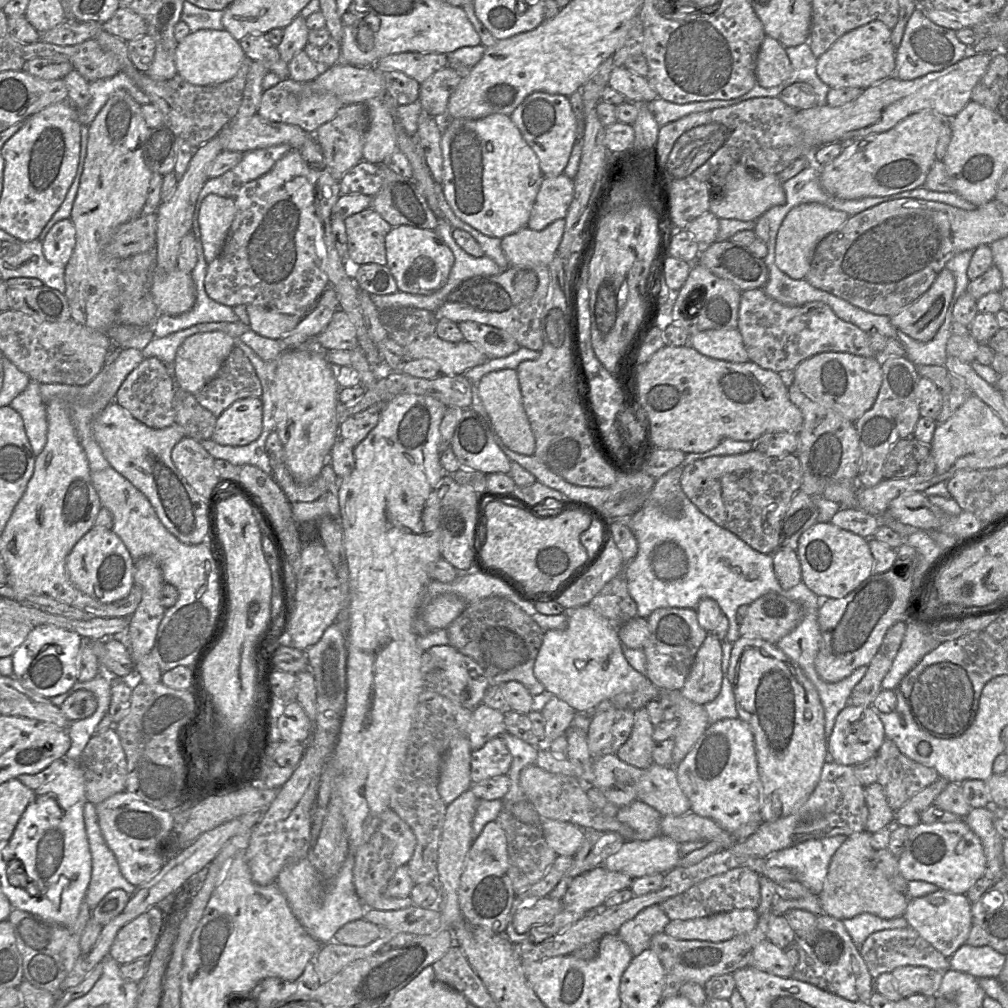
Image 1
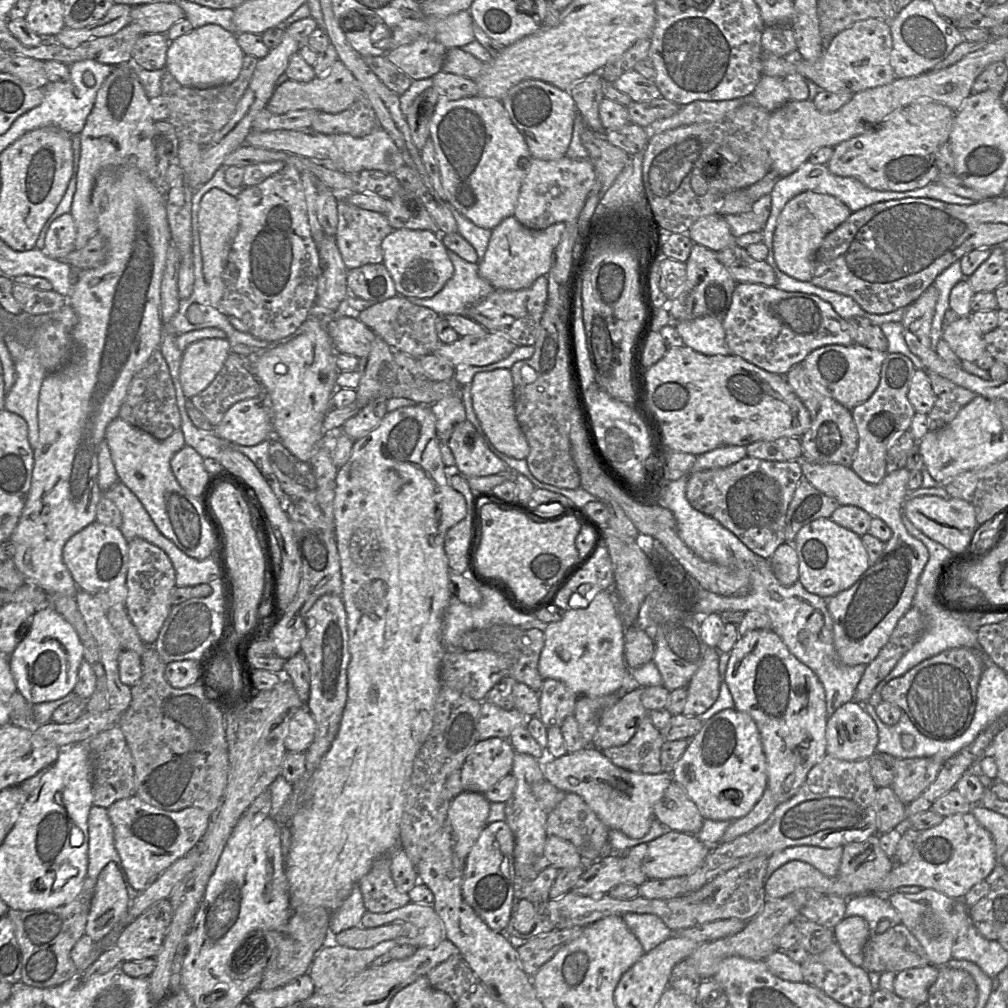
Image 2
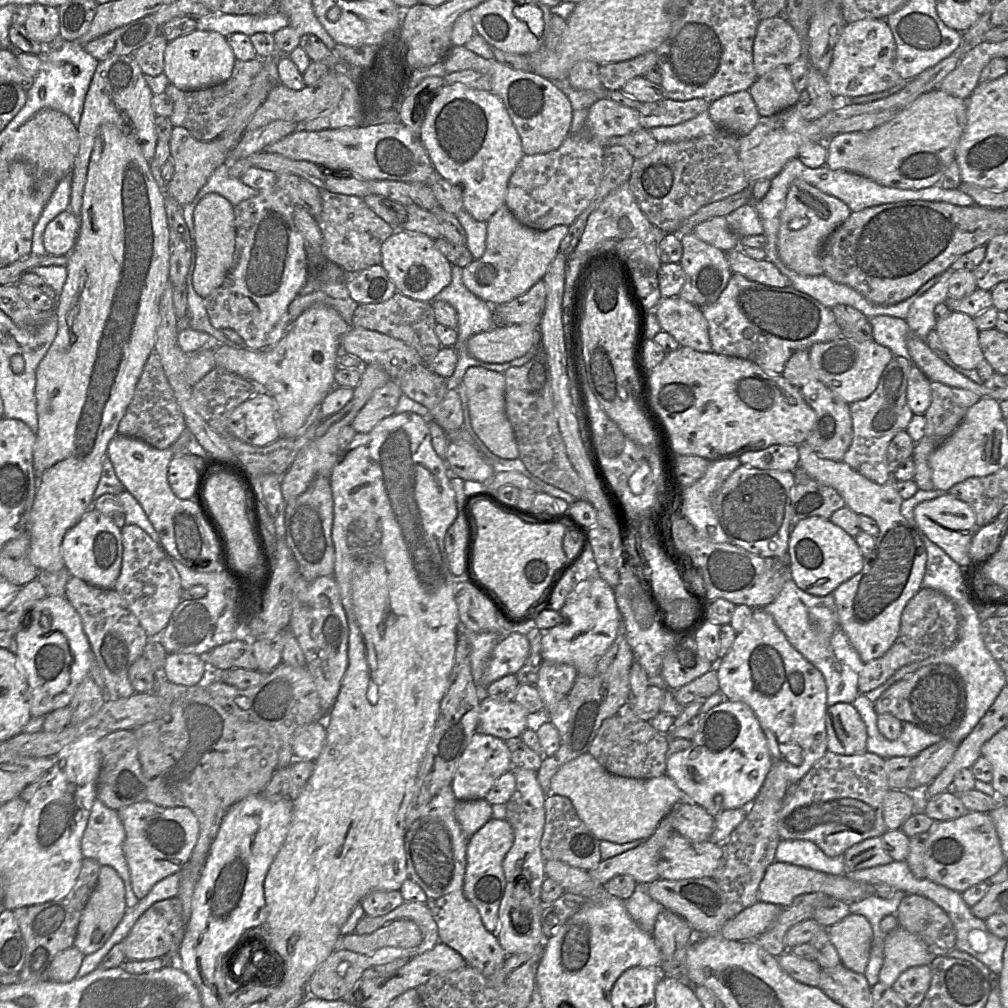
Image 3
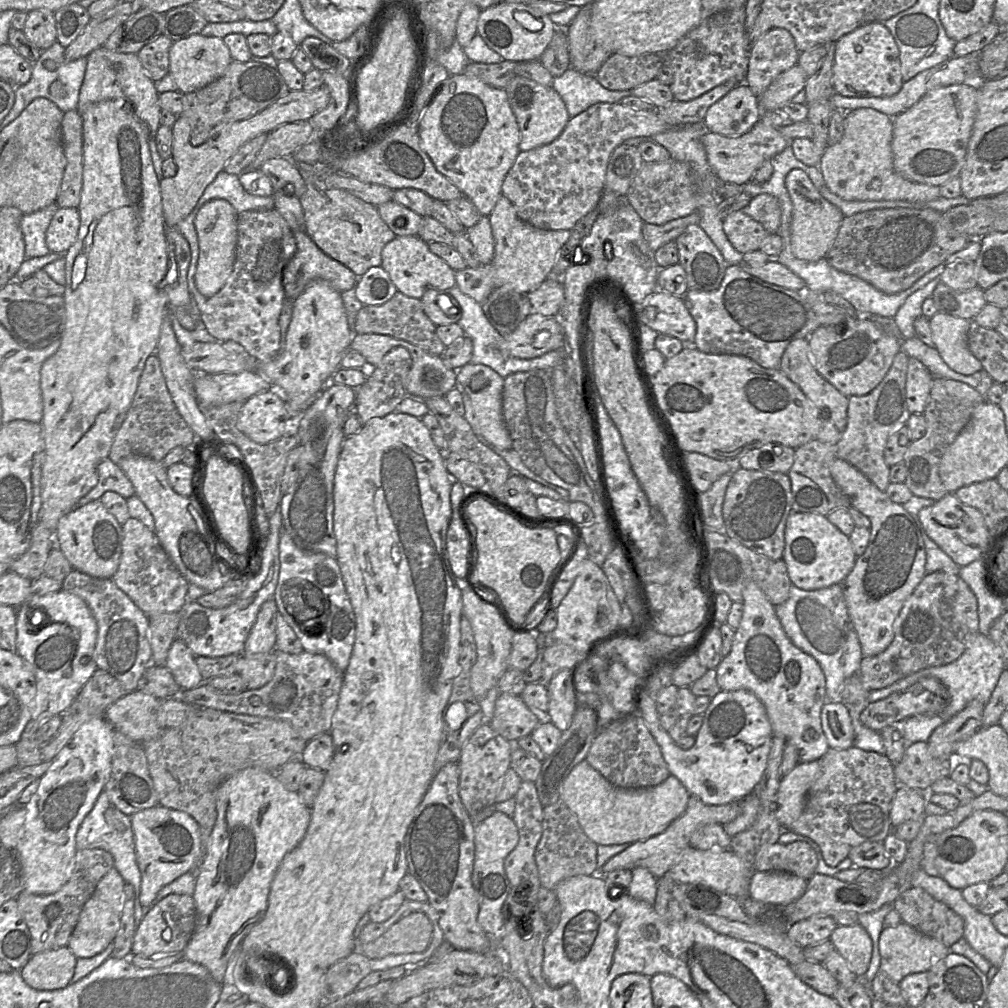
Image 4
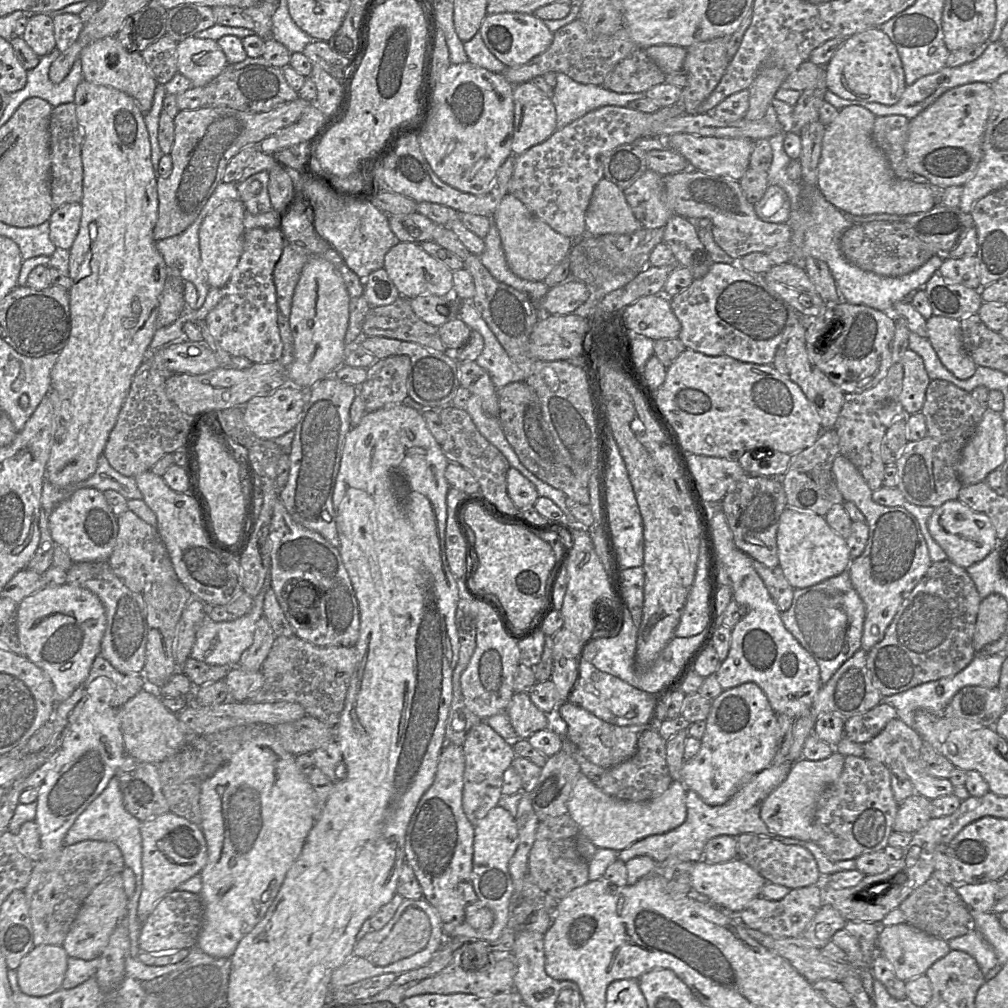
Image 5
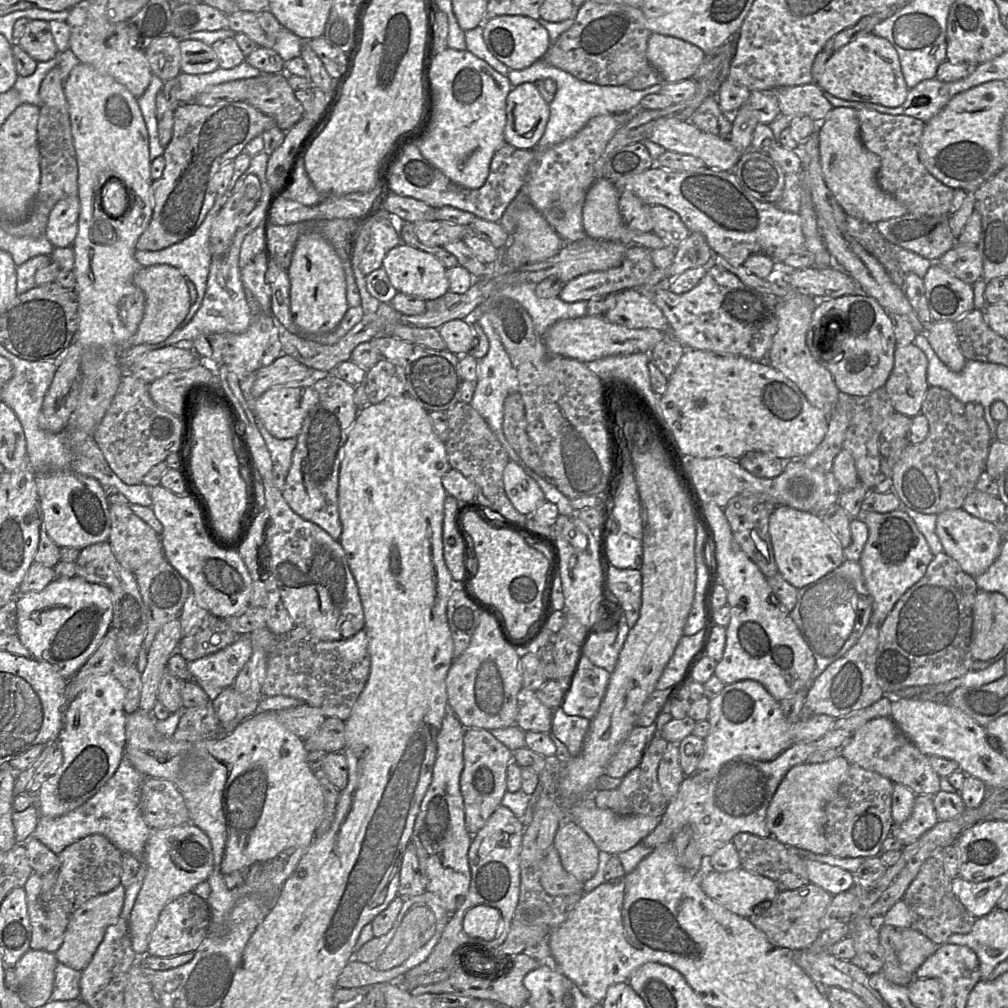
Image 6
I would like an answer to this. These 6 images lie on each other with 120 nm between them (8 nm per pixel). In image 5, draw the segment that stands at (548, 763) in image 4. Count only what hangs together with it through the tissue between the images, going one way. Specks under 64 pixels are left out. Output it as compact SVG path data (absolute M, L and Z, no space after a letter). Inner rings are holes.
M563 739L560 751L547 758L535 788L529 793L532 807L540 821L568 813L567 805L580 766L574 758L579 751Z

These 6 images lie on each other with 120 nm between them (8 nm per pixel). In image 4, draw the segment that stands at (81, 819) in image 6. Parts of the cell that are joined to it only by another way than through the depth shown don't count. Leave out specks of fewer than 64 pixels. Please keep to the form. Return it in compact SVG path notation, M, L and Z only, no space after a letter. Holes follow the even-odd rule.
M102 791L98 796L92 810L86 815L83 822L79 826L76 833L75 842L77 850L79 849L103 849L109 852L114 860L114 868L120 873L125 883L130 884L134 889L134 918L136 928L146 914L146 908L143 908L139 901L141 874L136 862L134 833L131 825L130 816L124 814L116 807L113 808L111 815L120 821L124 826L123 832L118 832L111 828L105 819L105 812L113 806L105 791Z

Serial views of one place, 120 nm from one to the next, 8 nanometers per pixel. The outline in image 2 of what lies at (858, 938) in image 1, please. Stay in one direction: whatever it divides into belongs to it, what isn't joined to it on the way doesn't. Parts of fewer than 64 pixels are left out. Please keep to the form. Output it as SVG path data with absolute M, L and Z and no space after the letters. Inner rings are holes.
M868 893L847 899L845 917L860 916L867 923L871 935L877 933L880 920L888 919L892 925L901 923L899 912L888 902L885 895Z

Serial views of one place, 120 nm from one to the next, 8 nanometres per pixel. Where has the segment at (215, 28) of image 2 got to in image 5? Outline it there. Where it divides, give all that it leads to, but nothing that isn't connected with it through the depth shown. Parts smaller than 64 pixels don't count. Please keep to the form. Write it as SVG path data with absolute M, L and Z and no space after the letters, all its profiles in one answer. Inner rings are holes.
M189 37L177 43L177 68L188 78L193 87L203 87L213 81L228 65L225 53L218 42L212 39Z

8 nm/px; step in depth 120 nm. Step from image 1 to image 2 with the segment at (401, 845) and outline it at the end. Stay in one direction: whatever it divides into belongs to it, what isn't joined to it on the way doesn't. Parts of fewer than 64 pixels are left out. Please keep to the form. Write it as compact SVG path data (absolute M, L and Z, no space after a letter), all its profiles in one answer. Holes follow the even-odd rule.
M384 853L358 883L368 912L387 913L411 902L408 894L397 890L390 867L391 854Z

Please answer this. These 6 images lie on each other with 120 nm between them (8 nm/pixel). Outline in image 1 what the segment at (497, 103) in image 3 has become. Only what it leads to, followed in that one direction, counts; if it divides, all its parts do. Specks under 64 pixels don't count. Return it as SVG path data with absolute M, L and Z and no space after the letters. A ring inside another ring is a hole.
M491 114L480 119L452 119L442 123L442 192L454 214L482 234L503 238L527 227L544 178L539 159L510 116Z

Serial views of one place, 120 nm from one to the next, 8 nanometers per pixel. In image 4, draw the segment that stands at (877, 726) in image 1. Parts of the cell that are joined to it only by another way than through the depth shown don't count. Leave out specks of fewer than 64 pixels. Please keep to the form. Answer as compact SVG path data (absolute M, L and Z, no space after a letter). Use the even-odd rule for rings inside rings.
M825 702L820 718L830 748L845 750L853 747L854 729L847 705Z

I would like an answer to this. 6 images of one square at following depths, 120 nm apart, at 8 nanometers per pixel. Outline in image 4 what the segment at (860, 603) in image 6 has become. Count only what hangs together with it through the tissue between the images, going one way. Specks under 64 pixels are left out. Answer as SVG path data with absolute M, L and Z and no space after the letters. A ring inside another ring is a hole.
M836 583L816 590L803 590L792 584L788 599L784 603L776 605L775 611L792 643L815 658L820 665L825 676L826 702L840 702L844 681L859 674L863 658L857 633L848 615L842 584Z

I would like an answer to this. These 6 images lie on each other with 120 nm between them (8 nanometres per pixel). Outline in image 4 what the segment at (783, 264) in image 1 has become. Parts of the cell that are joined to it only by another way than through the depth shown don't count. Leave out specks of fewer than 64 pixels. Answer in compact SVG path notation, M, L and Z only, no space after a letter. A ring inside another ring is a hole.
M802 169L790 170L785 177L785 186L793 204L790 235L791 251L798 259L809 262L817 261L825 257L828 252L844 215L837 206L820 194Z

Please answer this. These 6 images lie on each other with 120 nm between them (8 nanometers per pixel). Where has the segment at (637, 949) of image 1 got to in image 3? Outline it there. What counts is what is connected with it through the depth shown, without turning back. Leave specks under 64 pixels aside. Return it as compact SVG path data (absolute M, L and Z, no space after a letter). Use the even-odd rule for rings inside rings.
M637 883L633 894L625 901L626 909L641 930L652 934L658 914L664 907L651 898L648 884Z

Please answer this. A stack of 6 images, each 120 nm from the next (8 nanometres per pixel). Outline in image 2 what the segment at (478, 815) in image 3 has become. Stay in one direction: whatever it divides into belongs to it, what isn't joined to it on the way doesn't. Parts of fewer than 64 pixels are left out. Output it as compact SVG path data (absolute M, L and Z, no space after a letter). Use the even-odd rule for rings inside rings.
M463 791L451 801L447 826L453 836L454 854L465 862L469 851L487 825L490 802L483 794Z

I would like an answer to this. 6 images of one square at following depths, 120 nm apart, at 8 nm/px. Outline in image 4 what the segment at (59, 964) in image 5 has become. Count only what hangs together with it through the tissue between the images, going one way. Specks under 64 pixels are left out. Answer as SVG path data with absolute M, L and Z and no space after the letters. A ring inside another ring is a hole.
M68 947L32 955L20 969L25 983L39 991L53 991L71 984L77 957Z

